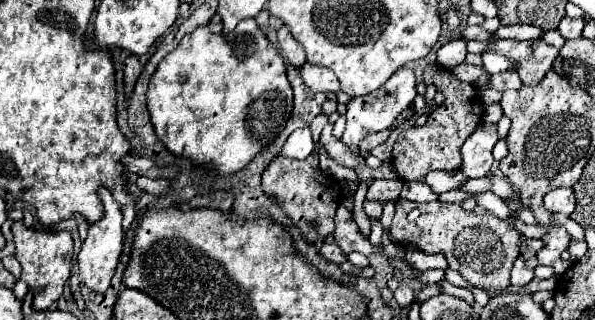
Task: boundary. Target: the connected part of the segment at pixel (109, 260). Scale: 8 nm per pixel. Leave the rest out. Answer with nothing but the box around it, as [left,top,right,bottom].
[77,189,123,293]

